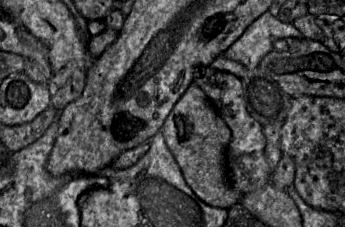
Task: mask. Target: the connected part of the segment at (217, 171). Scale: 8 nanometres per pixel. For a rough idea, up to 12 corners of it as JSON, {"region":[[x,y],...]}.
{"region":[[192,82],[161,130],[187,185],[229,209],[231,130]]}

